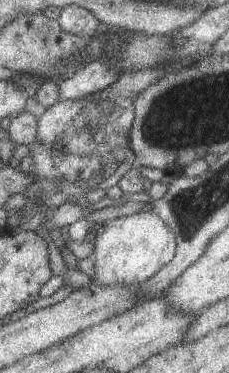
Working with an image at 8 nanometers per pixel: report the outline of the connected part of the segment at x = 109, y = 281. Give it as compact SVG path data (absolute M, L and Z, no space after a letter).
M154 210L106 221L94 242L93 280L102 286L139 284L148 280L173 259L176 248L174 234Z

